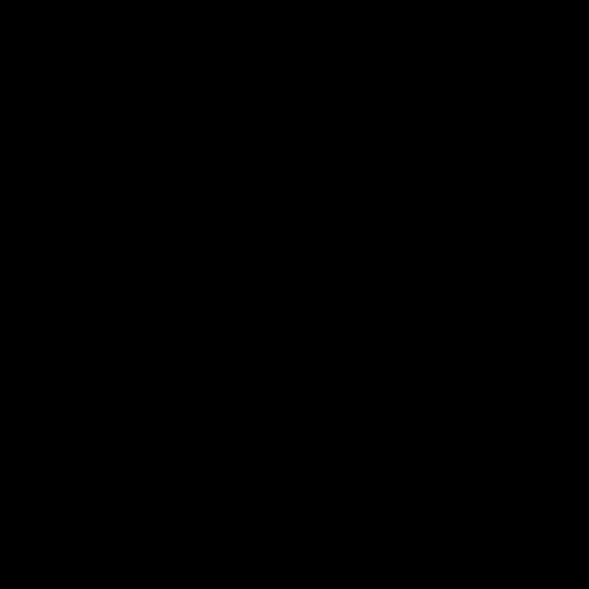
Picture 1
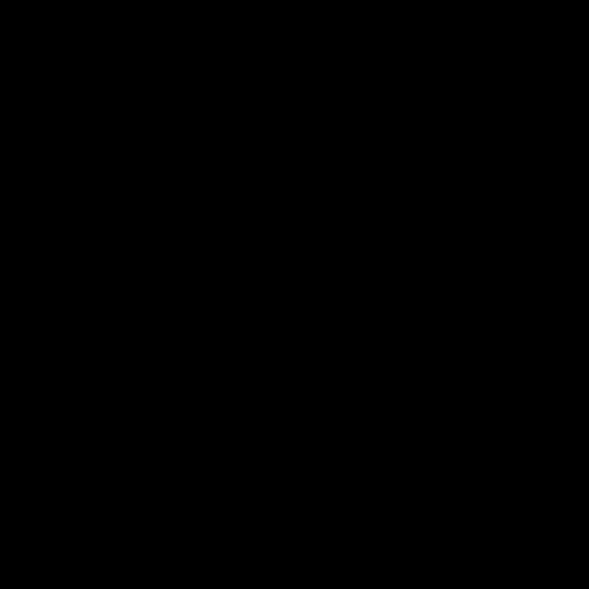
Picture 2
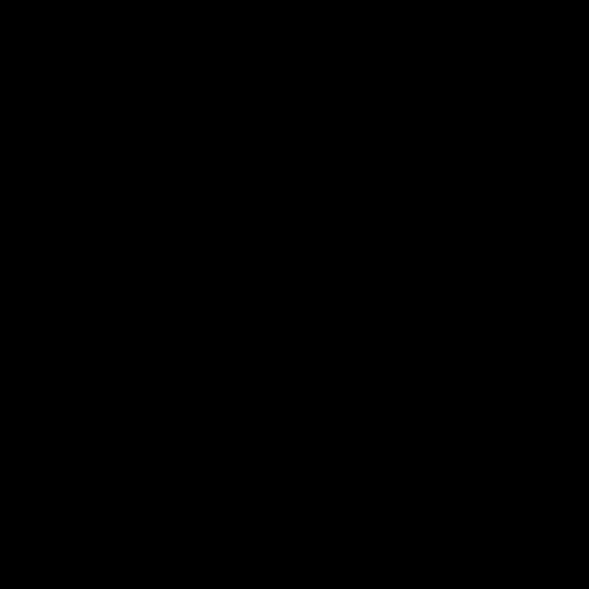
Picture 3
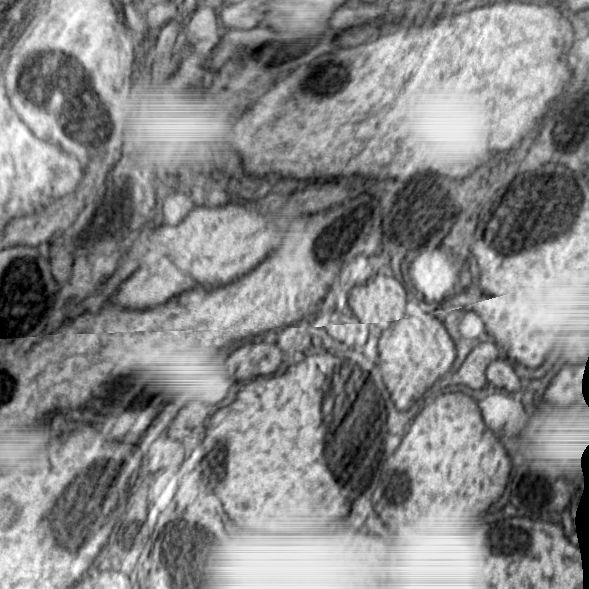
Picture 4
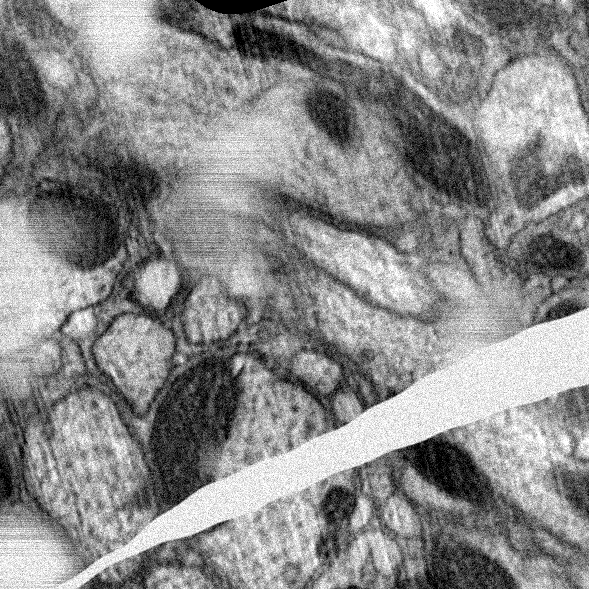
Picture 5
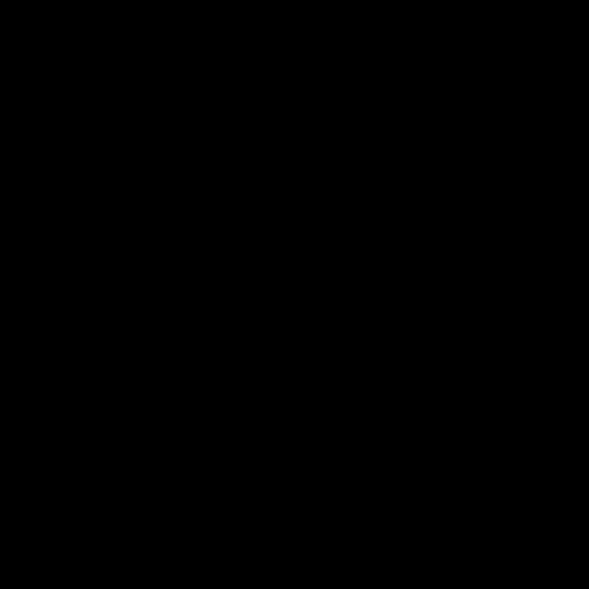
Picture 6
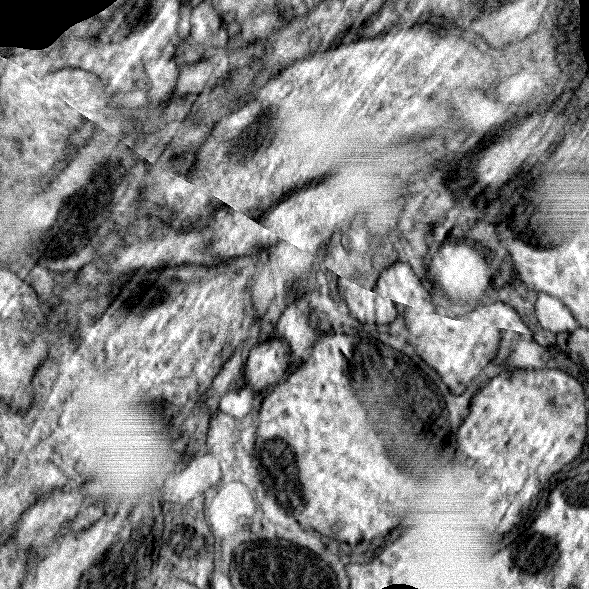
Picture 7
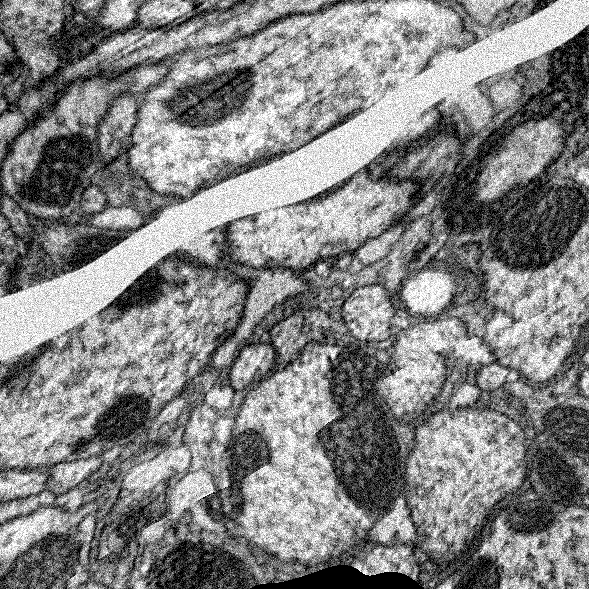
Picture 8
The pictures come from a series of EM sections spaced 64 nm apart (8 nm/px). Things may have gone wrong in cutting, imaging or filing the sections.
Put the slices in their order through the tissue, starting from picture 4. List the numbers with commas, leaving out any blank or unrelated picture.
4, 5, 7, 8

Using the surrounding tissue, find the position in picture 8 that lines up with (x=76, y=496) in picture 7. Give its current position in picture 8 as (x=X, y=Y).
(x=34, y=478)

